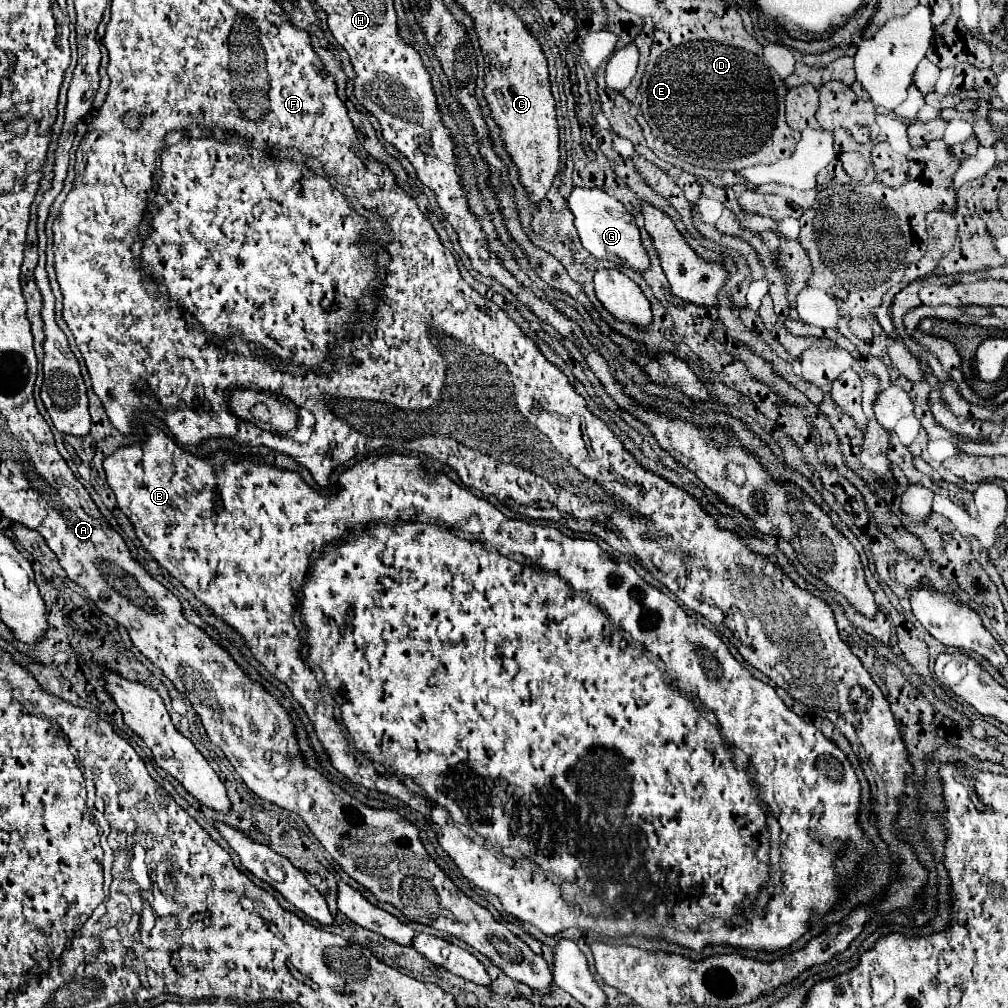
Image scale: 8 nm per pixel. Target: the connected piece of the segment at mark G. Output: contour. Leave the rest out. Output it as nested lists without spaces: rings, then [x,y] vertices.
[[[573,188],[567,198],[567,208],[573,214],[575,228],[579,232],[581,244],[589,250],[595,258],[611,260],[619,266],[627,266],[635,272],[645,272],[649,268],[649,256],[641,244],[639,228],[627,208],[615,200],[613,196],[605,194],[599,188]]]

